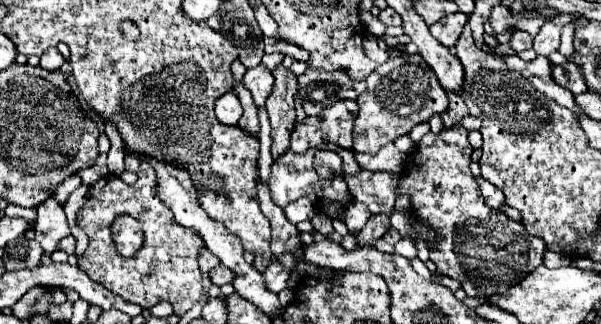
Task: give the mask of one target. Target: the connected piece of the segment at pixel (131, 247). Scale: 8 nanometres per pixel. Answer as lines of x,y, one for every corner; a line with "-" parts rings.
118,217
112,225
112,237
118,251
124,253
124,257
132,257
142,245
140,225
132,217

